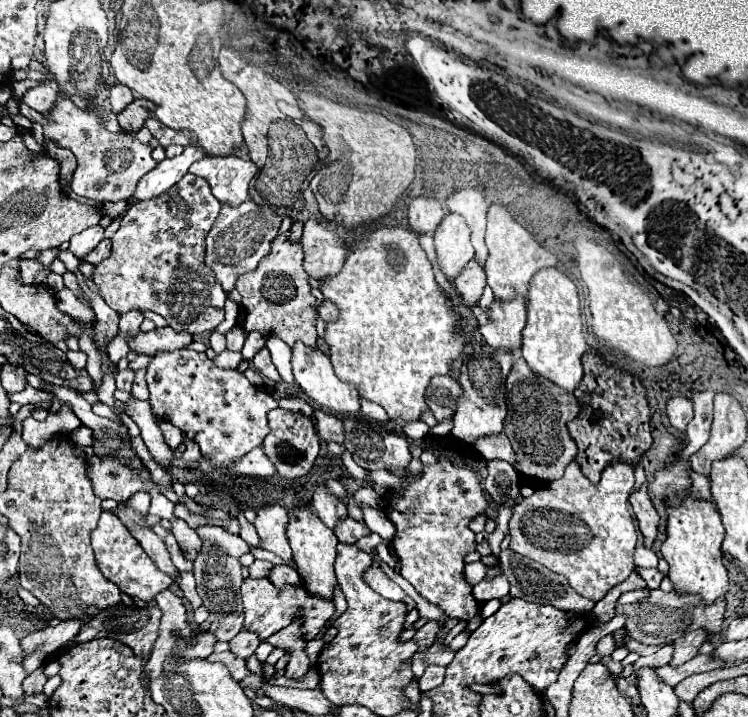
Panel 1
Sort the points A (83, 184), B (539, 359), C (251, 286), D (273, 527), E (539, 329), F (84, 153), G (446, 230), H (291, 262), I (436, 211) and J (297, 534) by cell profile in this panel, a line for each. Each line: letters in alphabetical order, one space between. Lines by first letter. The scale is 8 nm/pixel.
A F
B E
C H
D
G
I
J

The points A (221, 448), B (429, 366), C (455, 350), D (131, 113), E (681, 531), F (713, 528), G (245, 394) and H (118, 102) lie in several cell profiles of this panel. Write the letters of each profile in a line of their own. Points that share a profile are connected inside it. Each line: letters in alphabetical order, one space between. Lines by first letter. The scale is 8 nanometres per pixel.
A G
B C
D
E F
H

